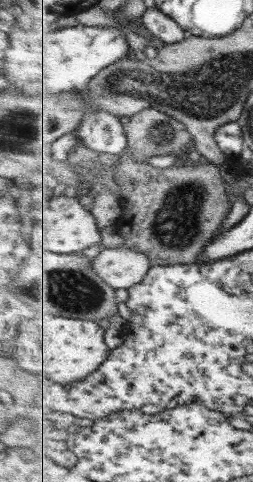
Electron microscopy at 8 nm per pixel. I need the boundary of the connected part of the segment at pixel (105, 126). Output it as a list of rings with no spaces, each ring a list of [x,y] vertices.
[[[91,105],[91,112],[86,114],[82,126],[76,130],[76,133],[86,147],[98,153],[122,155],[126,152],[129,141],[127,140],[127,130],[125,126],[122,126],[122,121],[119,118],[114,113],[103,111],[103,109],[95,109]]]

